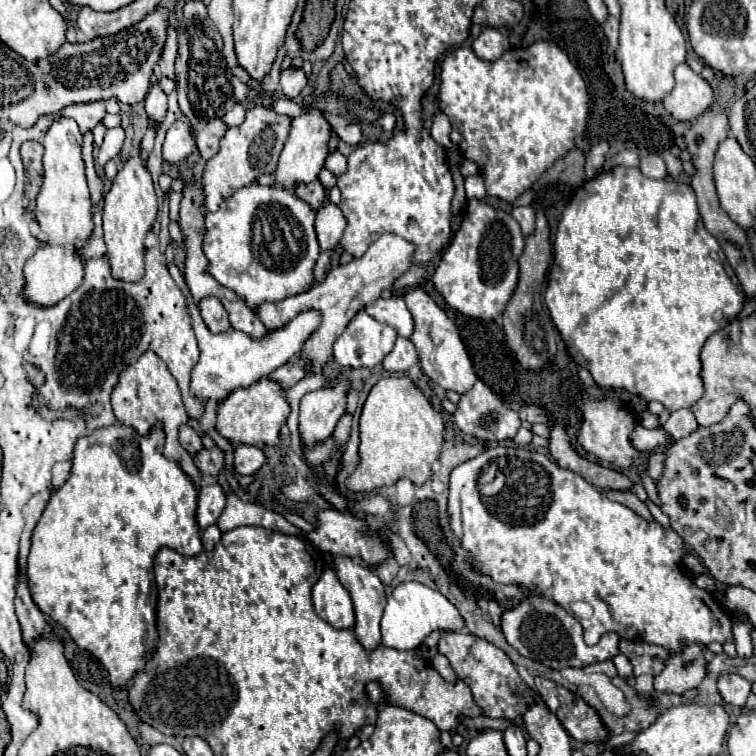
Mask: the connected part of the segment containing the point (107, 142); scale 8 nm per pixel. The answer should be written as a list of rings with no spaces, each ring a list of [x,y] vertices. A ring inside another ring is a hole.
[[[116,126],[116,128],[110,128],[104,136],[104,142],[100,146],[100,154],[98,154],[98,164],[104,166],[108,160],[112,160],[114,156],[120,154],[122,150],[122,144],[124,144],[124,130],[122,126]]]

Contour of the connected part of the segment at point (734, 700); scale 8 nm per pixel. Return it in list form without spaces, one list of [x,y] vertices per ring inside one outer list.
[[[724,674],[718,678],[718,692],[724,698],[724,702],[744,708],[746,698],[750,694],[750,682],[738,674]]]

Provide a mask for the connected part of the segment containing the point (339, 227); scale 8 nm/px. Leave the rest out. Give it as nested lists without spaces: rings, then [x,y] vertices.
[[[326,202],[318,212],[316,212],[316,236],[318,236],[318,244],[320,244],[320,250],[332,250],[342,234],[344,234],[344,228],[346,228],[346,218],[342,214],[342,210],[332,204],[332,202]]]

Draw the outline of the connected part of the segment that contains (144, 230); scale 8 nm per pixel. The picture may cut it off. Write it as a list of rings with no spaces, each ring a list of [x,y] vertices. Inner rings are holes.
[[[140,154],[132,156],[118,172],[110,192],[104,198],[104,240],[106,240],[106,260],[112,270],[112,278],[124,282],[136,282],[144,276],[144,238],[150,232],[158,212],[158,202],[154,194],[152,176],[146,170]]]

